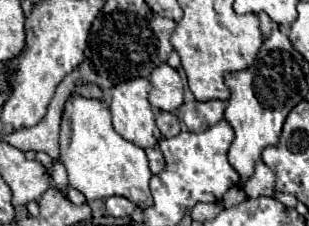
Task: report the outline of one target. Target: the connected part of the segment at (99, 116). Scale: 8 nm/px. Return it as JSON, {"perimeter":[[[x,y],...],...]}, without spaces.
{"perimeter":[[[70,95],[64,105],[64,119],[70,121],[70,143],[60,147],[60,159],[68,171],[68,185],[92,199],[124,195],[140,209],[150,205],[148,181],[152,177],[148,157],[142,147],[124,141],[112,127],[110,107],[100,99]]]}

